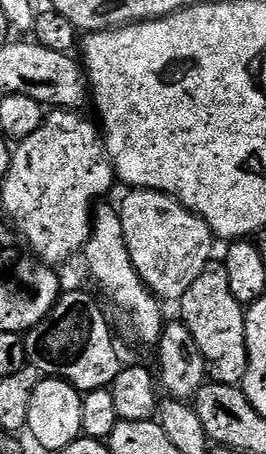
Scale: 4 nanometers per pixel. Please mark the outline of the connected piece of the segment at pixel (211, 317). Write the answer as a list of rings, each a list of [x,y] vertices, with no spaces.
[[[213,261],[186,289],[178,301],[179,318],[190,329],[202,357],[208,363],[209,376],[217,383],[226,385],[243,384],[248,372],[248,350],[246,349],[245,308],[230,293],[230,277],[226,277],[223,262]]]

